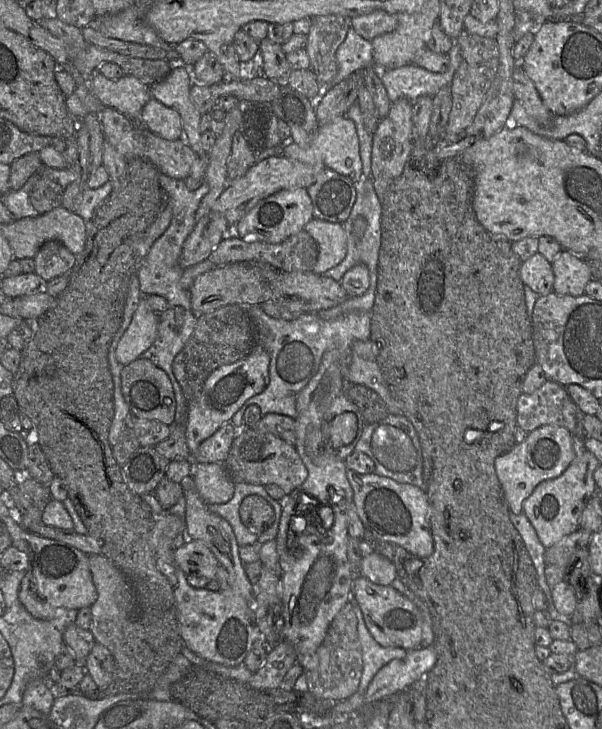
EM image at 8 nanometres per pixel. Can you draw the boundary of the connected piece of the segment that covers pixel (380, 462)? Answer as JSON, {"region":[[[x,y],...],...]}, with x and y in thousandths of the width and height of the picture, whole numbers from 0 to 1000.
{"region":[[[646,568],[640,575],[606,582],[590,617],[610,623],[623,636],[626,652],[663,663],[689,665],[704,672],[703,627],[694,595],[684,580],[669,569]]]}

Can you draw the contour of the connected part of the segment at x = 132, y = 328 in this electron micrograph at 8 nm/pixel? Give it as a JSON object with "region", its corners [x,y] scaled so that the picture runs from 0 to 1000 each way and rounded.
{"region":[[[236,403],[229,422],[193,477],[193,492],[203,501],[236,490],[262,457],[264,435],[251,427]]]}

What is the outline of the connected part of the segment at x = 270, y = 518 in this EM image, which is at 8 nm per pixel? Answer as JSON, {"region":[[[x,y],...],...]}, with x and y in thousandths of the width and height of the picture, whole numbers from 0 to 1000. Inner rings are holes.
{"region":[[[430,679],[409,680],[397,694],[402,717],[427,734],[442,728],[457,713],[453,695]]]}

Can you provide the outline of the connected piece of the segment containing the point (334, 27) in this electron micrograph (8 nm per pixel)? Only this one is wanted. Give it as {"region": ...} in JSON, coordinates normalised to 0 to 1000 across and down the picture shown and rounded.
{"region":[[[538,21],[518,25],[507,67],[515,81],[513,95],[535,118],[547,117],[560,102],[558,71],[583,36],[585,25],[578,22]]]}

